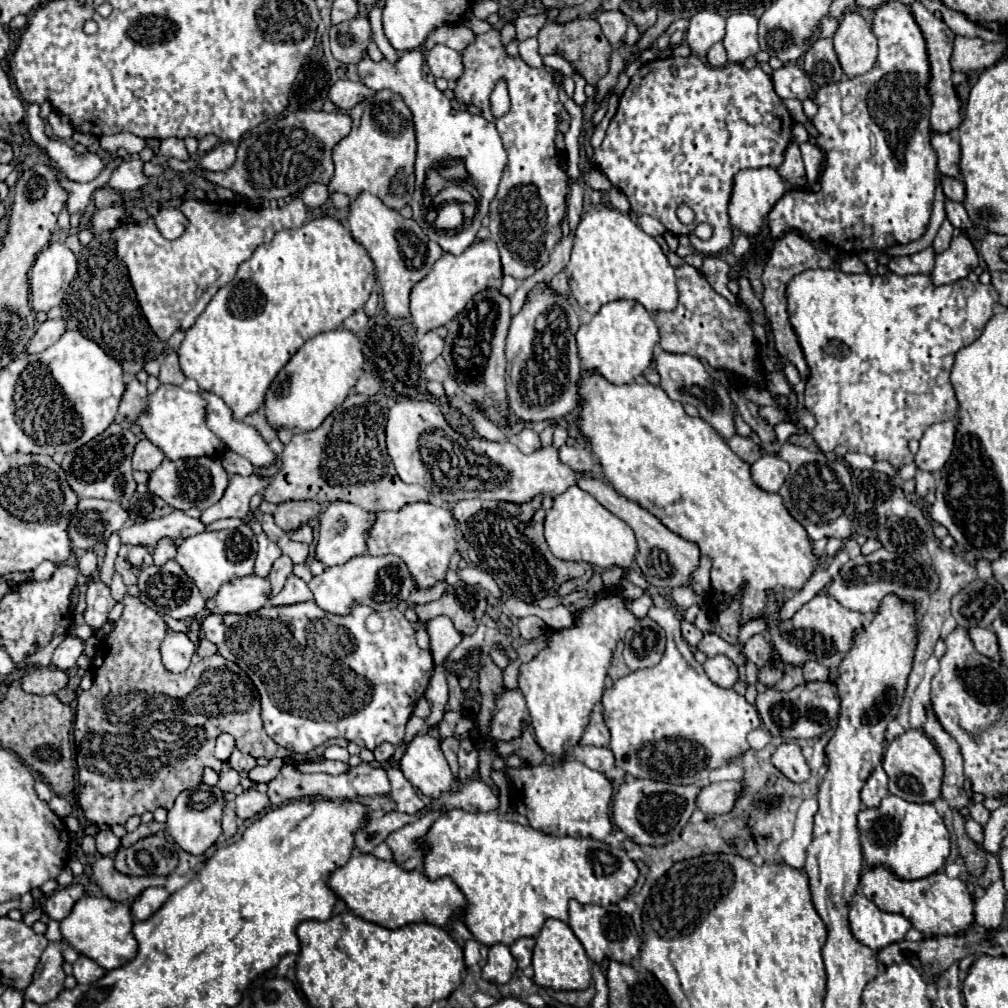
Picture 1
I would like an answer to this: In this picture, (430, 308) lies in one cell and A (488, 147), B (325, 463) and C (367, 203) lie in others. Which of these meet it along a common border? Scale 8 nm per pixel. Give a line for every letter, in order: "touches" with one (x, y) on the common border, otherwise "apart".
A: touches (461, 252)
B: apart
C: touches (416, 283)

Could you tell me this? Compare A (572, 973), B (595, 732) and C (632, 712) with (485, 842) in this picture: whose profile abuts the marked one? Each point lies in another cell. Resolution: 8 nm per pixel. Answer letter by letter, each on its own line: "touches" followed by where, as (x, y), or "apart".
A: touches (548, 919)
B: apart
C: apart

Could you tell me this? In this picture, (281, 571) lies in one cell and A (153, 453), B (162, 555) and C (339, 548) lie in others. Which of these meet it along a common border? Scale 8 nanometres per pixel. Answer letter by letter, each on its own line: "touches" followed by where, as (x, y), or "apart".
A: apart
B: apart
C: apart

